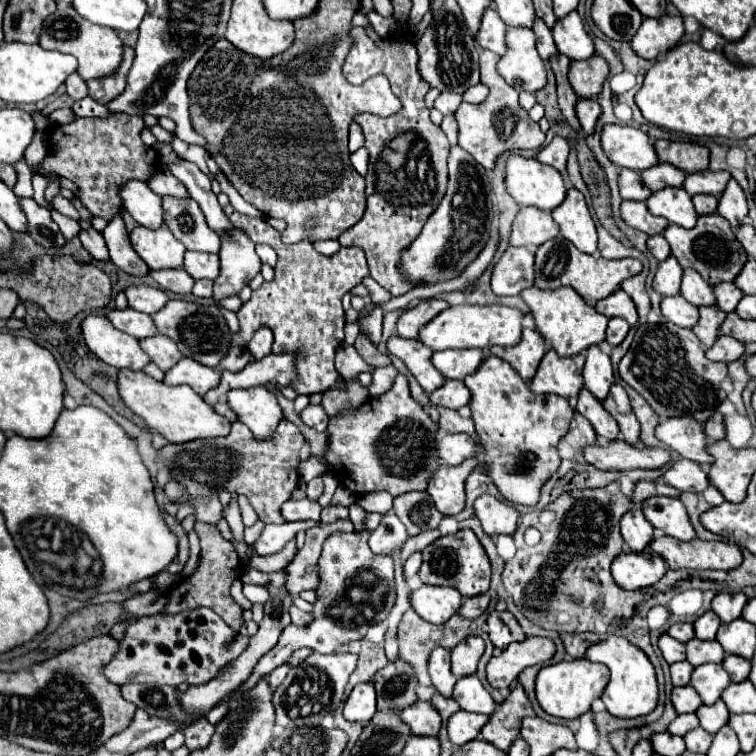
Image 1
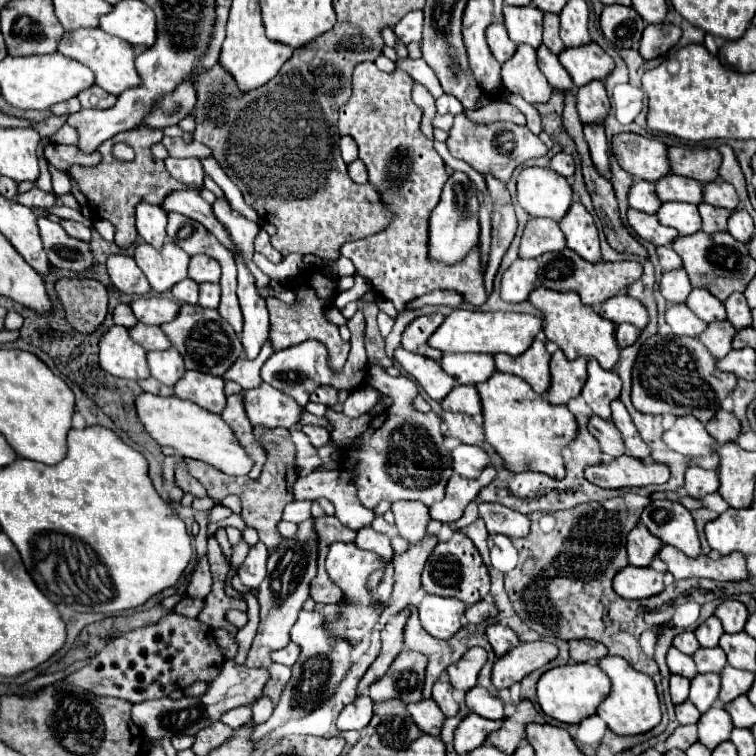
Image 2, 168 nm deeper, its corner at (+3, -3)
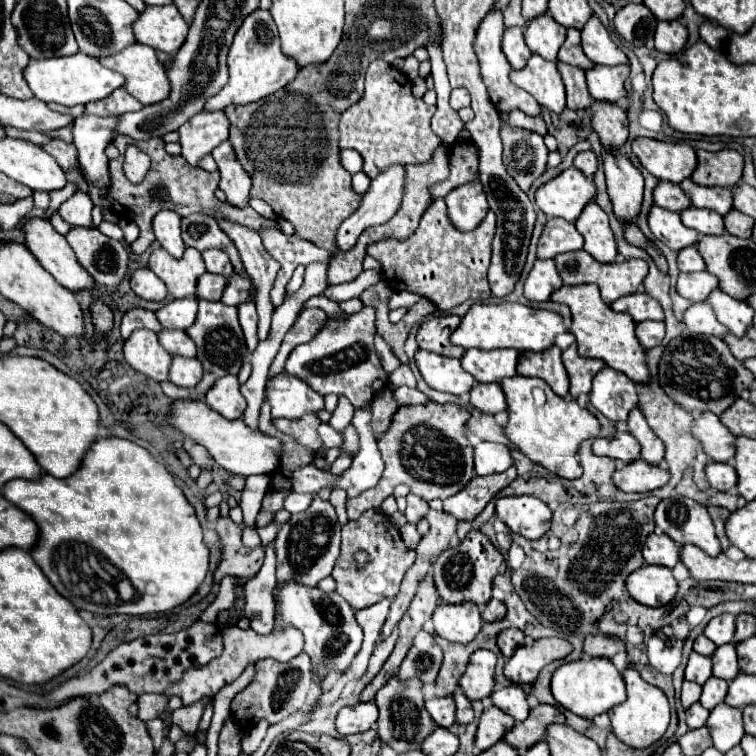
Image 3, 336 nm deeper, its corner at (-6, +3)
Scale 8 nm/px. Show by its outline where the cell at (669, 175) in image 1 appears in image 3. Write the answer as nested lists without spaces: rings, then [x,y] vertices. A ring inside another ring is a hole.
[[[691,178],[679,182],[681,190],[691,198],[693,206],[697,208],[709,208],[709,210],[715,210],[719,214],[725,214],[733,208],[733,198],[731,198],[731,192],[729,188],[721,188],[721,186],[699,186],[699,184],[693,184]]]

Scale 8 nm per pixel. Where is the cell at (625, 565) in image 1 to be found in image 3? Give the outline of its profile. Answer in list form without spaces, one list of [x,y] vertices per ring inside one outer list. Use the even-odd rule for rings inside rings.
[[[641,566],[627,576],[629,594],[645,606],[663,606],[675,598],[677,580],[667,566]]]

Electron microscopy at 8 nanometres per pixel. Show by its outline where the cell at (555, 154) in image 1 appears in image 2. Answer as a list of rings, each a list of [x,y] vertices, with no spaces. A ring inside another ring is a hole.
[[[560,152],[560,154],[556,154],[556,156],[552,158],[550,168],[552,168],[552,170],[556,170],[558,174],[562,174],[562,176],[570,178],[570,176],[574,174],[574,170],[576,170],[576,164],[574,164],[574,158],[572,158],[570,154]]]

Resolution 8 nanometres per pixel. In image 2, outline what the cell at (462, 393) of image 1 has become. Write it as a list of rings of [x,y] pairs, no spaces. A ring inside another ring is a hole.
[[[456,386],[440,404],[444,410],[462,412],[468,416],[482,412],[482,402],[480,402],[478,390],[474,386]]]

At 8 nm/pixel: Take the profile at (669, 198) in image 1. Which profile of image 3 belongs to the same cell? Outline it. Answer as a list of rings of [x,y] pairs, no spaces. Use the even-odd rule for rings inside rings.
[[[685,208],[679,212],[681,222],[699,234],[723,234],[723,216],[717,212],[709,212],[703,208]]]

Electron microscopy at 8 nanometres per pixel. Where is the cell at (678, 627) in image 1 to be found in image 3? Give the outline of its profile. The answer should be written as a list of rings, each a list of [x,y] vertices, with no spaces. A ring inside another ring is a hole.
[[[703,634],[693,644],[693,650],[699,652],[699,654],[703,654],[703,656],[711,656],[713,654],[713,648],[717,648],[717,646],[707,636],[703,636]]]

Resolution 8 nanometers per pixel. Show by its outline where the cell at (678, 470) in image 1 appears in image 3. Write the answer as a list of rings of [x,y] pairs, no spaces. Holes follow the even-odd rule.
[[[709,462],[705,466],[705,474],[707,474],[707,482],[713,490],[719,492],[727,492],[733,490],[737,484],[737,474],[733,464],[721,464],[721,462]]]

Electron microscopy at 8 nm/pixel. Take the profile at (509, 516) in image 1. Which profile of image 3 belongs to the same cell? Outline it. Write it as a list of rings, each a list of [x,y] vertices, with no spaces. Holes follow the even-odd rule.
[[[511,496],[495,500],[497,518],[511,530],[529,540],[541,538],[549,530],[551,510],[533,496]]]

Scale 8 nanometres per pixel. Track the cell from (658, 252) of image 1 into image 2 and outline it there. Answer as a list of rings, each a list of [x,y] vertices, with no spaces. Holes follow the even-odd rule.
[[[660,246],[658,248],[658,256],[660,256],[660,266],[662,266],[664,272],[682,268],[682,258],[670,246]]]

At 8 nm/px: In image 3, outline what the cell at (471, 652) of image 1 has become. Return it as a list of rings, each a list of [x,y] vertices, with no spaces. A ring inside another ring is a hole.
[[[491,650],[473,652],[467,670],[459,680],[459,686],[469,700],[481,700],[491,694],[495,664],[497,664],[495,652]]]

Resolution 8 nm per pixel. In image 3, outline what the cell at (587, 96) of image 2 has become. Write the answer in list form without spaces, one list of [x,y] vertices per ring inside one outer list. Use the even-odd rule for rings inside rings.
[[[591,102],[591,126],[599,134],[601,144],[621,148],[627,142],[627,114],[617,102]]]

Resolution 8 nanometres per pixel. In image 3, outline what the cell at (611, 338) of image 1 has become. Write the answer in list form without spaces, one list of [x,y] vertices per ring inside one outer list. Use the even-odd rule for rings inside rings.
[[[649,320],[639,322],[635,326],[635,334],[637,334],[637,340],[641,342],[643,348],[653,348],[665,336],[665,324],[663,322],[649,322]]]

